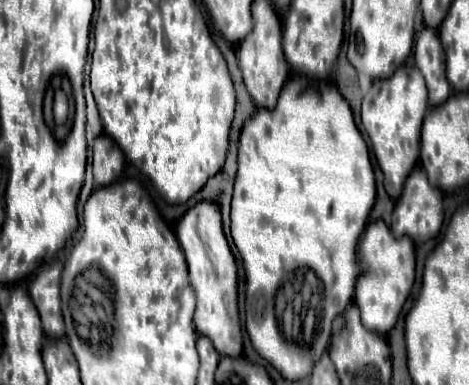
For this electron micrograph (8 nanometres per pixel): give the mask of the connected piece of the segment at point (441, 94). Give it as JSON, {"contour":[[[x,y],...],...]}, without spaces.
{"contour":[[[425,26],[415,42],[415,66],[425,76],[429,90],[429,104],[439,106],[451,94],[451,84],[445,78],[443,48],[437,36],[437,30]]]}

